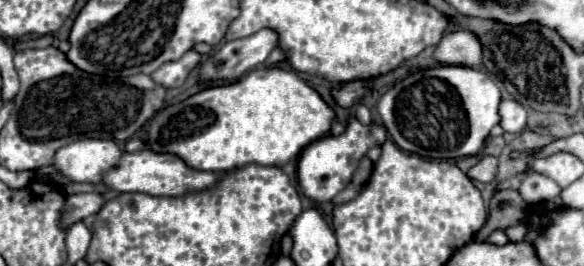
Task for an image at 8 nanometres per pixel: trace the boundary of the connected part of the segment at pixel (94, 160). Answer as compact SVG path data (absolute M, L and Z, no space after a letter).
M78 139L56 149L52 167L72 181L98 185L100 177L120 161L120 153L112 139Z

